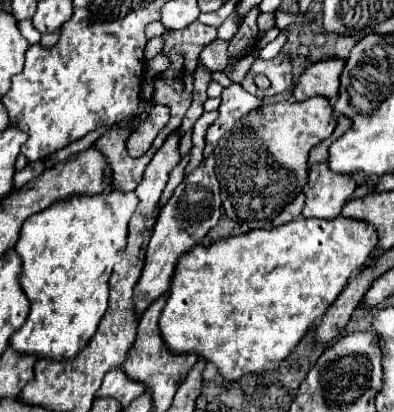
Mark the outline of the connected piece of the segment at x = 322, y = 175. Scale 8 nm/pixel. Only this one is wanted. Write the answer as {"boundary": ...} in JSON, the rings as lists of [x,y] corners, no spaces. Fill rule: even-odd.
{"boundary":[[[328,160],[318,162],[310,168],[310,182],[306,188],[306,206],[302,210],[302,216],[332,220],[340,214],[342,206],[350,200],[354,190],[354,178],[332,174],[332,170],[328,170]]]}

